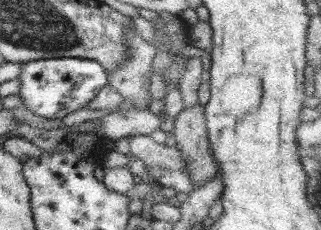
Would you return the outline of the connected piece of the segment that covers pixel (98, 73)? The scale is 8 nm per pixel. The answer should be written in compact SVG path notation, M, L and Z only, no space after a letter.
M59 57L29 61L21 64L18 75L20 91L24 106L34 115L44 119L64 119L66 115L86 108L101 89L109 83L108 72L97 62L77 57Z

